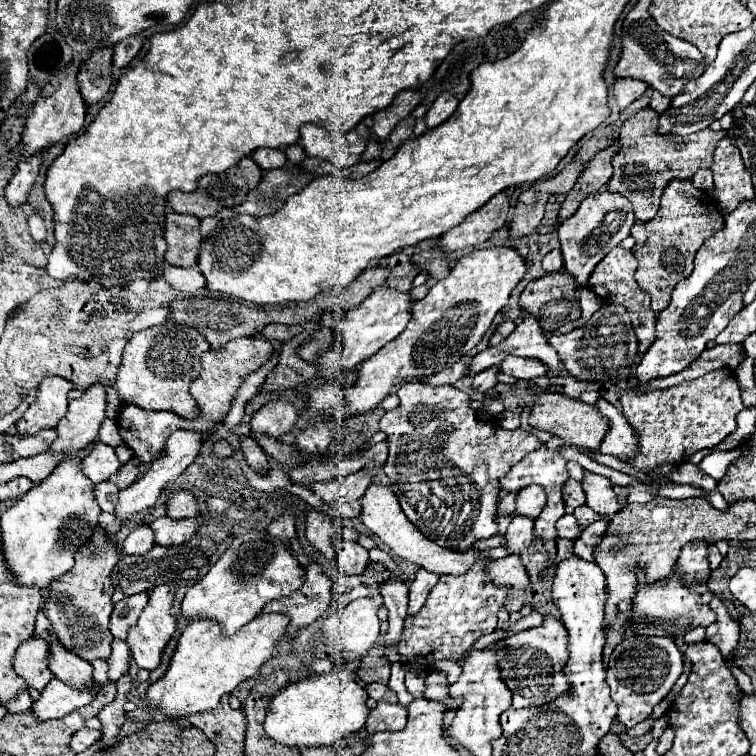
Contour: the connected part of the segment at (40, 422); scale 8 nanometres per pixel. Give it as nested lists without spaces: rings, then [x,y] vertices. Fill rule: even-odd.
[[[46,377],[38,387],[38,401],[32,403],[20,421],[16,421],[14,435],[28,437],[42,429],[54,429],[58,421],[66,415],[68,391],[74,385],[62,377]]]

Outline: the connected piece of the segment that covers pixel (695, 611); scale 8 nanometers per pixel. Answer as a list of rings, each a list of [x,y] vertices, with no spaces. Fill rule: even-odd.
[[[634,567],[638,577],[638,589],[632,599],[632,615],[622,625],[622,629],[630,635],[654,635],[654,637],[684,637],[694,627],[708,627],[716,621],[716,613],[702,603],[700,593],[690,589],[686,581],[678,575],[670,575],[664,581],[650,583],[644,577],[644,571],[640,567]]]

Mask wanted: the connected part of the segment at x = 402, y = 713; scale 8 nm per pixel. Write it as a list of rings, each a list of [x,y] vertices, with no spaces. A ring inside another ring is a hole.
[[[380,701],[376,709],[368,715],[366,731],[378,733],[378,731],[400,731],[406,727],[408,709],[404,705],[390,705],[388,701]]]

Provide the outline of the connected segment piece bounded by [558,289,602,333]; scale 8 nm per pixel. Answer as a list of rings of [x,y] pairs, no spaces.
[[[578,289],[578,303],[580,303],[580,307],[582,307],[582,317],[576,319],[574,323],[564,325],[558,333],[568,333],[568,331],[572,331],[572,329],[578,329],[578,327],[586,325],[586,321],[602,307],[602,301],[600,301],[590,289]]]

